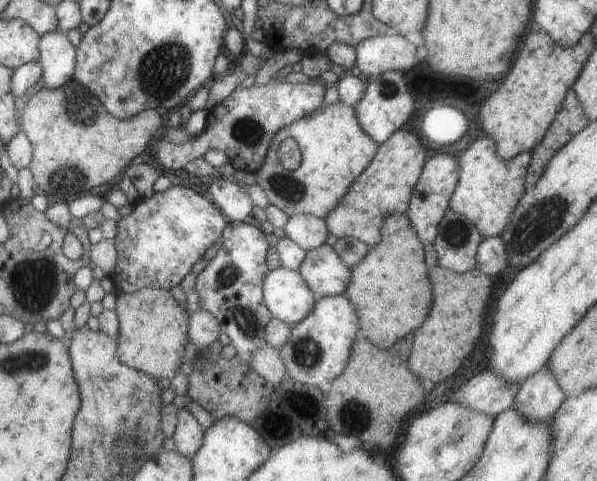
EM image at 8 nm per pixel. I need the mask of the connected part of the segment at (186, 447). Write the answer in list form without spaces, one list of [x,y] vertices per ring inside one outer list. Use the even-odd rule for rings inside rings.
[[[181,408],[178,411],[176,430],[172,435],[175,440],[175,450],[192,458],[199,451],[205,432],[206,430],[203,429],[193,414],[189,410]]]

